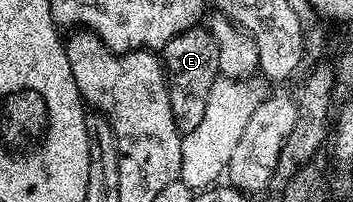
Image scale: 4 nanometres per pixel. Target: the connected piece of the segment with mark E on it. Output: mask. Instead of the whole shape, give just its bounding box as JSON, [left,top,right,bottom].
[160,27,220,135]

